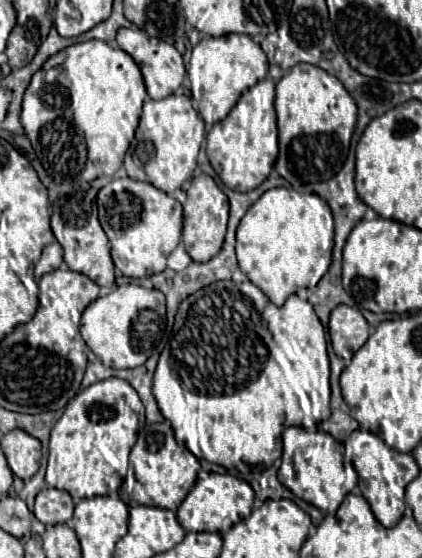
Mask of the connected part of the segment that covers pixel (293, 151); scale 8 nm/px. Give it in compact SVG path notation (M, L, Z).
M297 64L291 68L289 74L285 74L277 82L277 96L275 96L275 110L277 110L277 126L279 126L279 158L275 164L275 170L293 186L295 178L301 180L301 184L313 184L323 182L335 176L347 158L349 152L349 140L351 132L357 122L357 104L351 98L351 94L345 90L345 86L325 72L319 66L313 64Z

